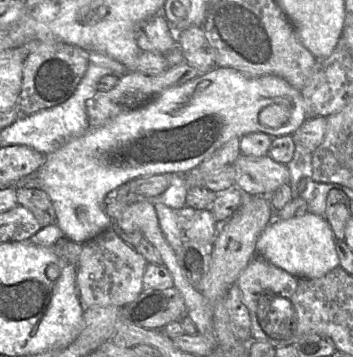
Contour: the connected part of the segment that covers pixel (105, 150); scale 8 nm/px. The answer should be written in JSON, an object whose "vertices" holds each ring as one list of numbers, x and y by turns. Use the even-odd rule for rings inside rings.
{"vertices":[[214,67,196,79,164,90,161,94,142,107,130,112,119,114,110,120,106,125,95,129,88,129,81,136,71,139,55,152,47,154,44,163,36,172,40,179,40,189,47,193,55,209,56,225,58,225,61,229,65,238,83,244,91,238,97,236,99,233,102,233,107,228,110,228,111,218,105,211,105,198,111,191,138,178,145,178,164,173,187,174,192,169,198,167,199,164,202,164,205,160,210,158,220,147,235,137,242,138,243,136,253,132,266,133,273,139,286,135,293,135,305,123,307,118,305,100,302,92,291,86,286,80,277,76,252,76,239,72,235,69],[274,104,284,107,289,113,289,120,287,123,278,128,266,126,260,121,260,113,266,107]]}

